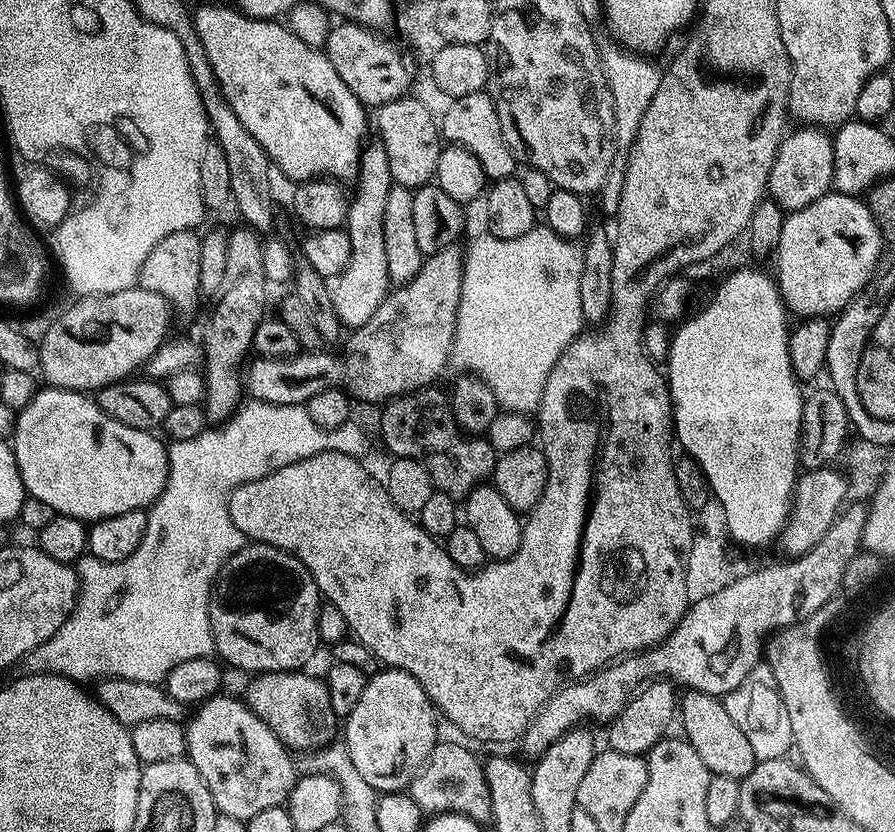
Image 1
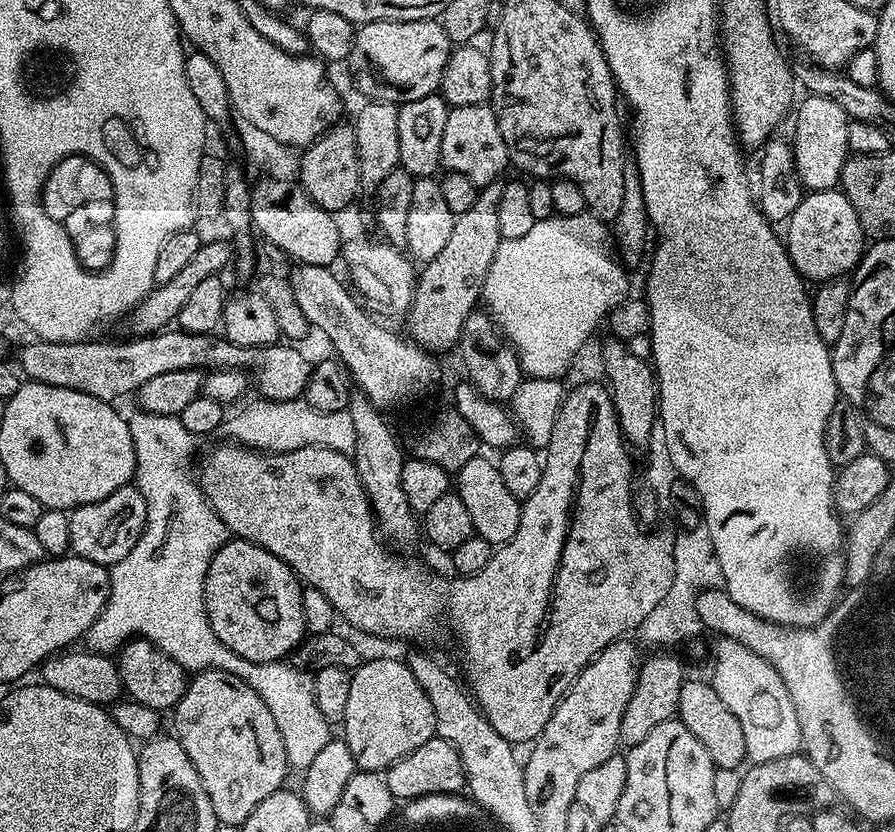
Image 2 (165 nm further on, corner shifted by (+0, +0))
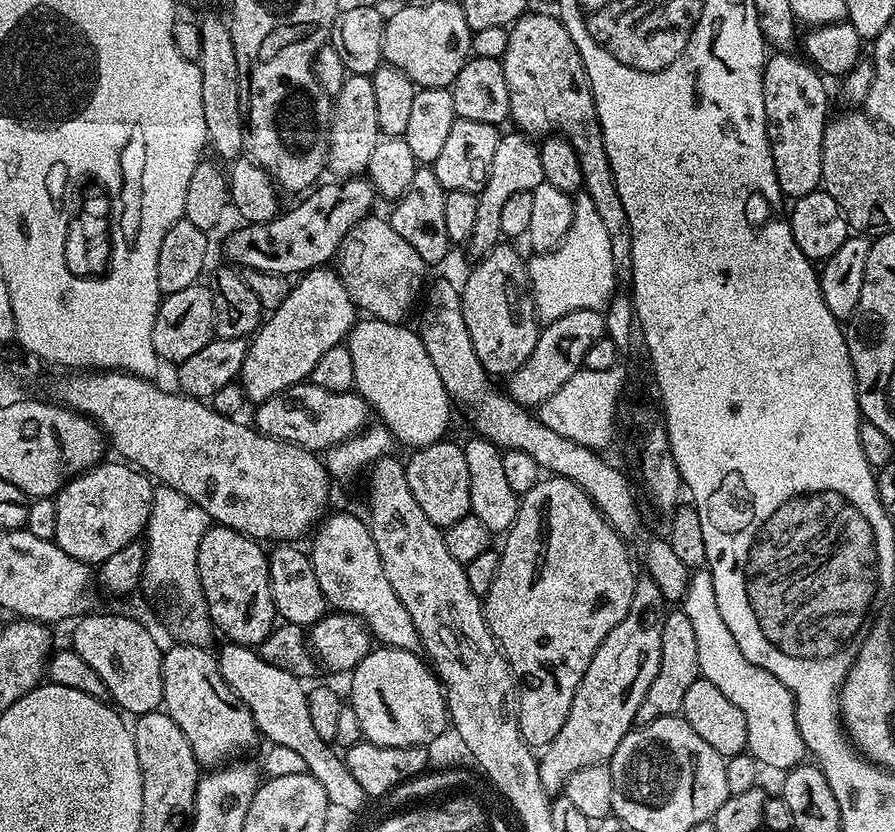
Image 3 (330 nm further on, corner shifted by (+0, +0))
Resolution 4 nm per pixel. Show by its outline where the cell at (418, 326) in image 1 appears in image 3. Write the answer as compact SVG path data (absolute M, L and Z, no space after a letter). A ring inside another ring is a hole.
M519 130L511 131L505 131L501 135L498 150L494 150L494 162L490 166L490 174L476 197L478 222L474 222L474 234L470 241L470 248L473 248L477 254L490 252L501 243L500 227L502 226L503 204L514 194L519 192L532 193L539 184L544 183L542 158L537 141Z

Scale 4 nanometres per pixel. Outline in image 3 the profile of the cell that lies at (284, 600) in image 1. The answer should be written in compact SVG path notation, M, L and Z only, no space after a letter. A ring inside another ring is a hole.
M210 526L198 545L198 578L215 631L231 643L259 646L271 634L278 617L268 577L265 549L251 536L233 528Z

